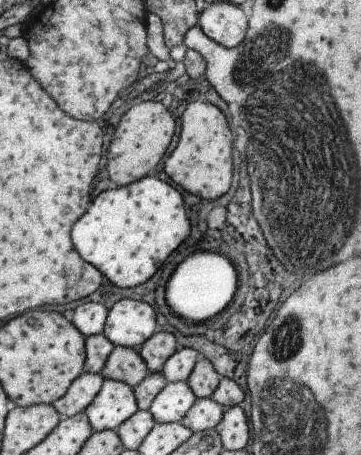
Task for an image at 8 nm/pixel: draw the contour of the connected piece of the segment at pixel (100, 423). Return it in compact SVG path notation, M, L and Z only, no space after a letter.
M102 380L98 393L83 412L93 431L101 432L114 431L138 409L131 387L114 380Z

